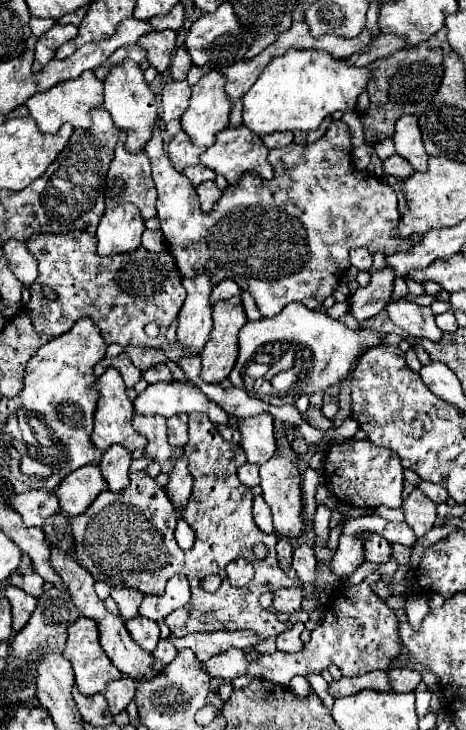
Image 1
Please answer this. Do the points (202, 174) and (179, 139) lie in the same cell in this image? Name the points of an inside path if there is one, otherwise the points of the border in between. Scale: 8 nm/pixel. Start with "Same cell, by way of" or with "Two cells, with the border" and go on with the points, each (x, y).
Two cells, with the border (183, 172), (185, 169), (187, 169), (187, 167), (199, 164), (200, 162)

